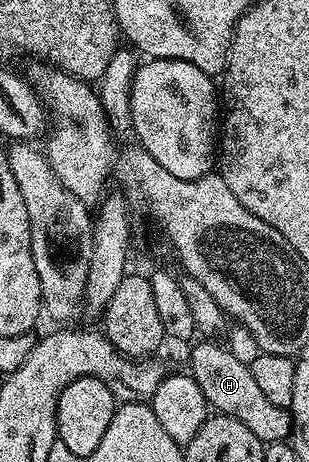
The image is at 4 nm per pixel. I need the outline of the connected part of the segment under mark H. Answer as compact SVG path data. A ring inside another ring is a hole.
M207 339L198 343L193 345L195 348L190 352L188 372L193 376L196 386L204 390L207 405L215 413L244 422L244 426L248 426L248 430L252 430L252 434L256 434L256 438L260 438L265 445L289 441L292 436L292 417L289 408L272 406L272 402L264 398L264 393L257 388L252 378L249 363L238 360L236 354L232 354L229 347L221 343Z

